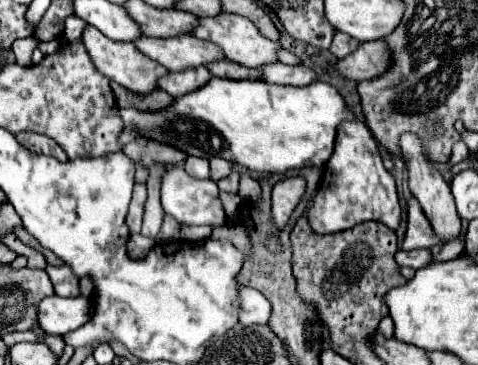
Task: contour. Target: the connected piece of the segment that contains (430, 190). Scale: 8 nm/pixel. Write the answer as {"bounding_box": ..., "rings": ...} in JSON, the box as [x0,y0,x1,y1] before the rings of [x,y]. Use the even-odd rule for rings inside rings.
{"bounding_box":[400,134,460,244],"rings":[[[402,134],[400,138],[400,148],[402,154],[406,156],[406,164],[408,164],[408,178],[410,178],[410,190],[416,196],[416,200],[420,202],[426,218],[430,220],[436,236],[442,240],[442,244],[454,240],[460,234],[460,216],[456,212],[456,204],[454,204],[454,196],[450,192],[448,182],[440,176],[440,172],[434,168],[434,164],[430,164],[424,156],[422,156],[422,146],[420,146],[420,138],[416,134]]]}

